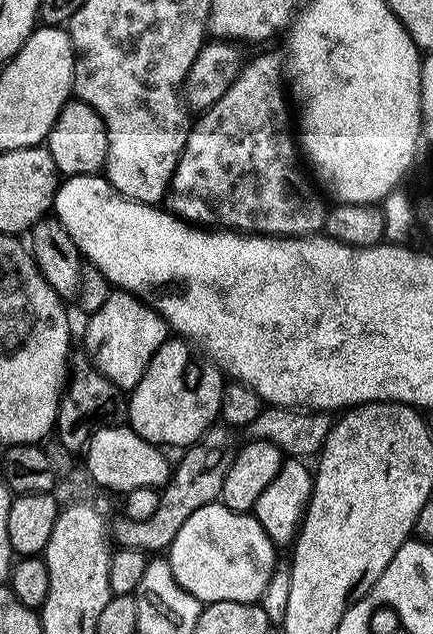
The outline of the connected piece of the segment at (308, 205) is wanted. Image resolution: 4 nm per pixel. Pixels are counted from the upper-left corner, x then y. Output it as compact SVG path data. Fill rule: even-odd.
M262 53L243 64L242 72L232 87L228 87L228 91L224 91L224 95L220 95L220 99L216 99L216 103L212 103L212 107L199 116L202 117L199 121L197 118L191 124L188 143L170 181L169 212L191 225L232 229L240 233L308 237L323 232L328 201L300 160L296 133L292 128L292 113L288 108L288 93L283 81L284 61L279 54L277 57L274 53Z

